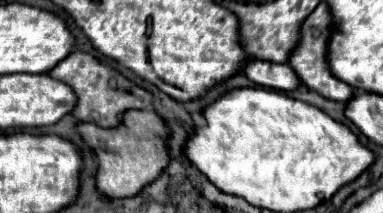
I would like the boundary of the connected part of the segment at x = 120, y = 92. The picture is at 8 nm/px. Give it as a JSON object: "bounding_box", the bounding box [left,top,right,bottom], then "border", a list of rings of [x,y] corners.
{"bounding_box":[48,50,152,128],"border":[[[78,50],[72,52],[48,74],[74,88],[74,92],[78,94],[78,104],[76,104],[72,116],[76,116],[80,122],[98,124],[100,128],[116,128],[126,110],[130,110],[130,108],[142,110],[142,108],[152,106],[152,94],[146,88],[142,88],[142,86],[138,88],[134,82],[124,78],[118,70],[100,64],[94,56],[90,58],[90,54],[86,54],[86,52],[78,52]]]}

